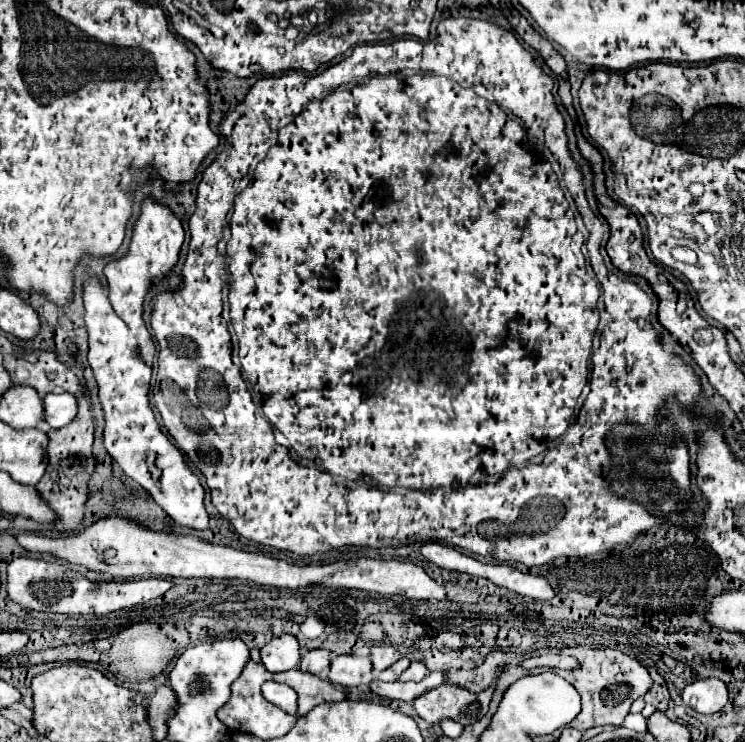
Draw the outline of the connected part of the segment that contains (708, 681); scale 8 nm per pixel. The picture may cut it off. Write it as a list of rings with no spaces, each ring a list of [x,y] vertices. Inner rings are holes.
[[[705,678],[687,684],[681,692],[683,704],[699,714],[717,714],[727,704],[727,686],[719,678]]]

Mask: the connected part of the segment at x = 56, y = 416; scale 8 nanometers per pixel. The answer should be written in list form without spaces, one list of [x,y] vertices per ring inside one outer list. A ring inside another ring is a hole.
[[[51,392],[43,398],[45,402],[45,422],[51,428],[63,428],[71,424],[77,416],[77,400],[69,392]]]

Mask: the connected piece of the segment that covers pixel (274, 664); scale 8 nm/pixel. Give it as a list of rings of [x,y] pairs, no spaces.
[[[281,634],[261,648],[261,662],[269,672],[285,672],[299,664],[299,642],[291,634]]]

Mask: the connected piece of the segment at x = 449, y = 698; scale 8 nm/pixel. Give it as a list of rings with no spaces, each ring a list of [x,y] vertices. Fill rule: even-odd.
[[[493,684],[477,694],[459,686],[439,686],[417,696],[413,700],[413,708],[429,724],[439,724],[443,718],[453,718],[467,726],[487,714],[493,690]]]

